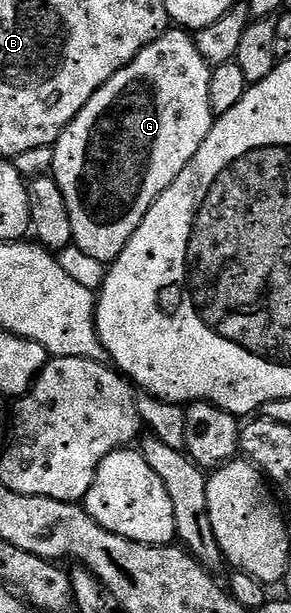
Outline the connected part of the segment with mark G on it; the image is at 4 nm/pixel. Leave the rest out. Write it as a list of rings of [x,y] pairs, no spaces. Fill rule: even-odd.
[[[168,30],[158,36],[149,46],[142,48],[124,68],[117,70],[117,74],[113,74],[113,78],[109,78],[109,82],[105,82],[105,86],[101,86],[101,90],[97,90],[97,94],[93,94],[93,98],[89,98],[89,102],[85,102],[85,106],[77,114],[77,118],[73,118],[73,122],[69,122],[69,126],[65,126],[65,130],[55,141],[53,151],[50,153],[52,156],[49,172],[54,176],[57,186],[61,186],[61,194],[65,194],[65,206],[69,206],[69,222],[73,226],[74,247],[85,250],[85,254],[89,254],[89,258],[97,258],[104,266],[110,265],[112,260],[116,260],[121,254],[121,250],[125,250],[129,238],[133,238],[137,226],[141,226],[145,214],[151,209],[156,198],[177,179],[181,170],[185,170],[185,166],[189,166],[193,154],[197,154],[197,150],[201,150],[201,142],[205,142],[209,130],[217,119],[209,106],[211,69],[212,65],[208,64],[205,58],[201,58],[194,39],[186,31]]]

